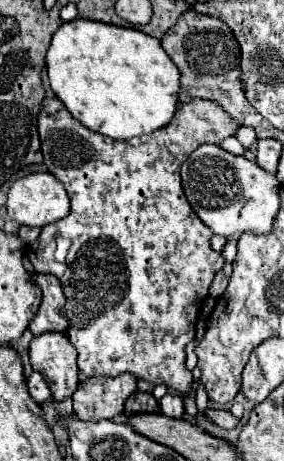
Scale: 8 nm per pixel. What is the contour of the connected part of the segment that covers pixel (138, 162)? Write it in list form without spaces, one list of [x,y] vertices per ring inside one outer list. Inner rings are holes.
[[[45,98],[37,116],[37,132],[41,138],[41,152],[45,156],[45,166],[47,170],[57,176],[57,180],[63,182],[69,198],[71,198],[71,212],[69,216],[47,224],[41,228],[41,234],[37,238],[37,244],[29,244],[25,248],[27,258],[31,260],[33,268],[43,272],[43,274],[53,274],[59,278],[63,292],[65,292],[65,314],[69,320],[69,328],[67,328],[67,338],[71,340],[71,344],[77,348],[77,364],[79,370],[85,372],[87,376],[119,376],[123,372],[131,372],[137,378],[143,378],[151,384],[165,384],[167,388],[187,394],[193,388],[193,374],[185,368],[185,346],[189,340],[193,340],[195,336],[195,324],[201,312],[201,304],[207,298],[207,290],[211,286],[211,280],[215,278],[215,274],[223,268],[223,256],[215,250],[211,250],[211,236],[213,232],[209,232],[209,228],[195,216],[195,212],[191,210],[189,202],[185,200],[183,188],[181,188],[181,178],[179,178],[179,168],[181,164],[187,160],[187,156],[201,144],[209,142],[209,144],[217,144],[227,136],[233,136],[233,132],[239,126],[233,124],[233,120],[229,120],[229,116],[225,116],[223,108],[219,104],[213,104],[211,100],[191,100],[187,104],[181,104],[177,108],[177,116],[173,116],[173,120],[159,128],[157,132],[149,134],[149,136],[137,136],[131,140],[113,140],[107,136],[103,136],[97,132],[89,132],[89,128],[77,124],[77,120],[73,120],[73,116],[69,116],[69,112],[65,112],[65,104],[61,104],[57,98]],[[55,240],[71,240],[71,248],[67,252],[67,256],[59,262],[55,258]]]

